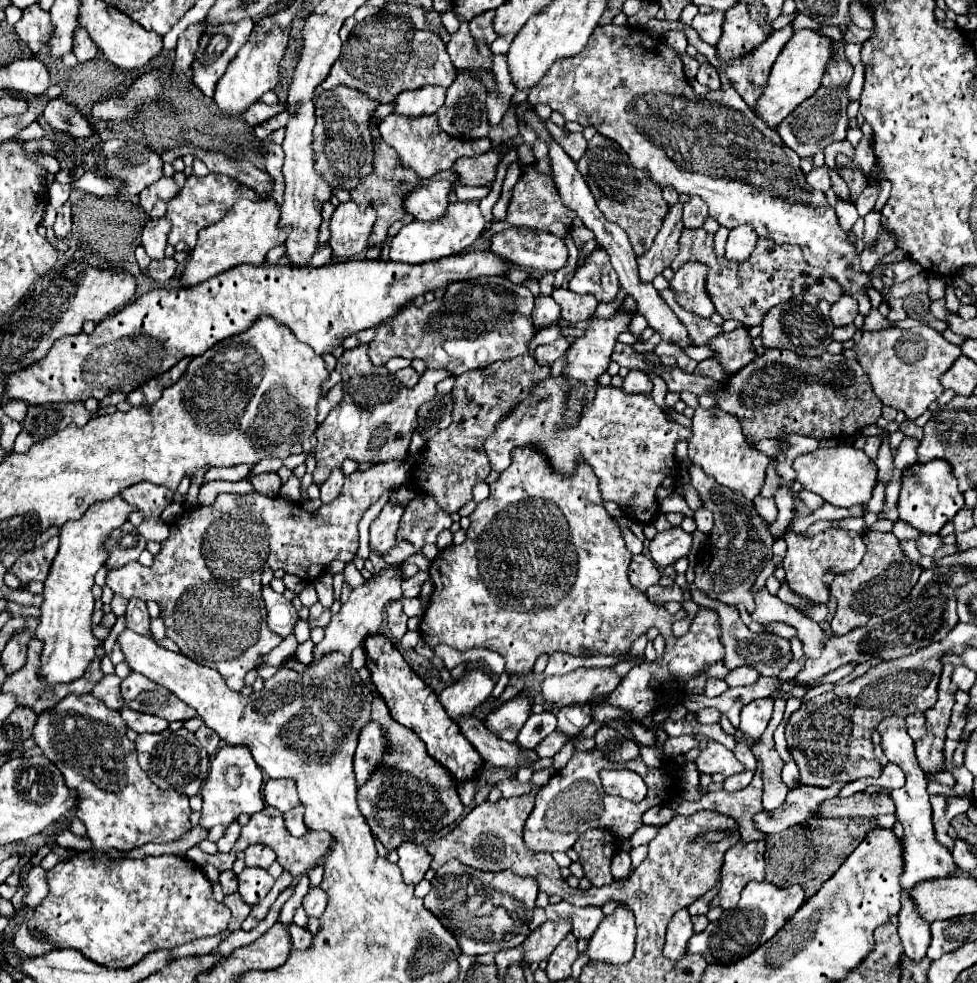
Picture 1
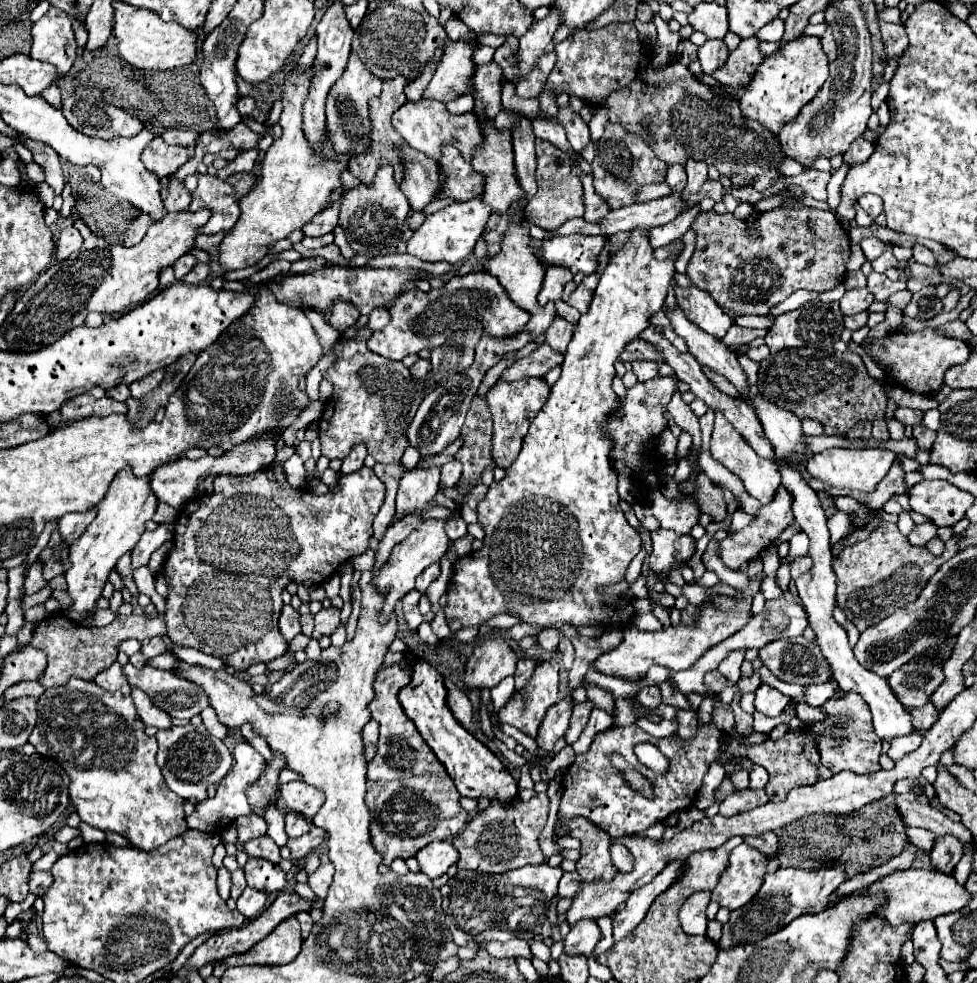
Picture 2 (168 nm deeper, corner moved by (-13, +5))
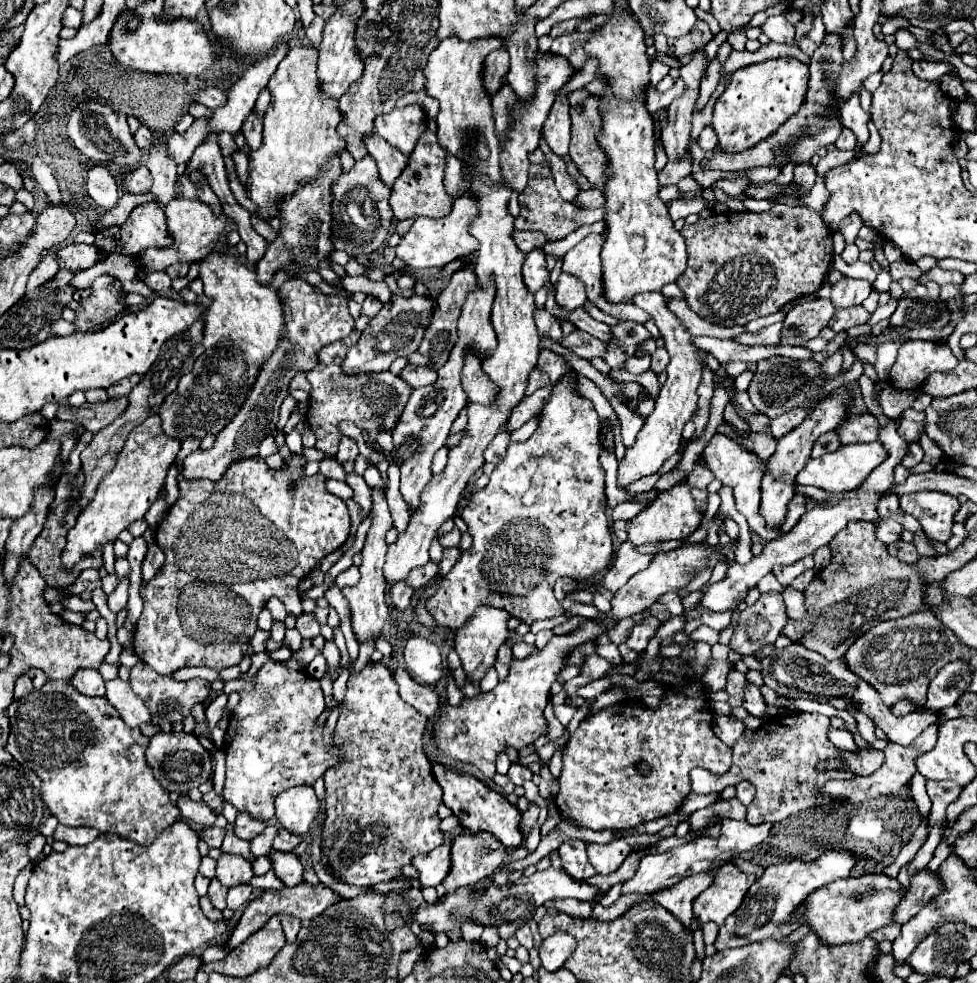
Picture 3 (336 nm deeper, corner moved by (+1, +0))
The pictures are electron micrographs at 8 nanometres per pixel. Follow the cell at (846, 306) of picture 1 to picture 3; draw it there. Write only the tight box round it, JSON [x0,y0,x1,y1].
[830,279,872,309]

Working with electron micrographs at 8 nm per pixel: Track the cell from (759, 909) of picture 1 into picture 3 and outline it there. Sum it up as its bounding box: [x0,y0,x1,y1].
[714,849,854,951]

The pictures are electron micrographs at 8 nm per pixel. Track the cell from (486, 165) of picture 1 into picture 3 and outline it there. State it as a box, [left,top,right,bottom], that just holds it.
[390,121,452,219]

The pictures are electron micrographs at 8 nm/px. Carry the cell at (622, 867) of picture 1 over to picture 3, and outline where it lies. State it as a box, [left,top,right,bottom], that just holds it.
[588,833,659,875]

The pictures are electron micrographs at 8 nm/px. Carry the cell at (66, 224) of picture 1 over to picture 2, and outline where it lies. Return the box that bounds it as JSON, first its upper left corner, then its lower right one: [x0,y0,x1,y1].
[54,226,82,262]

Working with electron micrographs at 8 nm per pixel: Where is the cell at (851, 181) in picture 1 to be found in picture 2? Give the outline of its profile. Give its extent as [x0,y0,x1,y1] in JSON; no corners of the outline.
[844,138,874,164]

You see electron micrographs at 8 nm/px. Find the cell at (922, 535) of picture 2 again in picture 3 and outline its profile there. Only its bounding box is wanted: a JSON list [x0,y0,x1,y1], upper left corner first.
[876,519,904,545]

